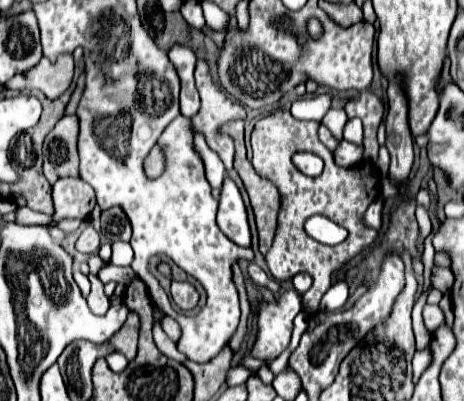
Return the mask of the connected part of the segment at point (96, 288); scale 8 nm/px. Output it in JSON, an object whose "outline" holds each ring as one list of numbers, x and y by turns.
{"outline":[[89,275,89,281,91,281,91,293,89,293,89,297,87,297,89,309,91,309,93,313,107,313,107,309,109,309,109,299,107,299,105,293,103,293,103,283,101,283,97,277,93,277,93,275]]}

